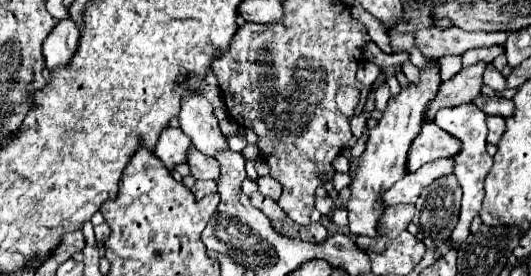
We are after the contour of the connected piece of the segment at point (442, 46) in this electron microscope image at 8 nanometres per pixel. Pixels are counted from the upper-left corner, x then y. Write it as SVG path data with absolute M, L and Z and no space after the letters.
M423 28L413 32L415 46L423 56L437 60L445 54L463 54L469 48L489 48L503 46L509 32L463 32L461 28Z

